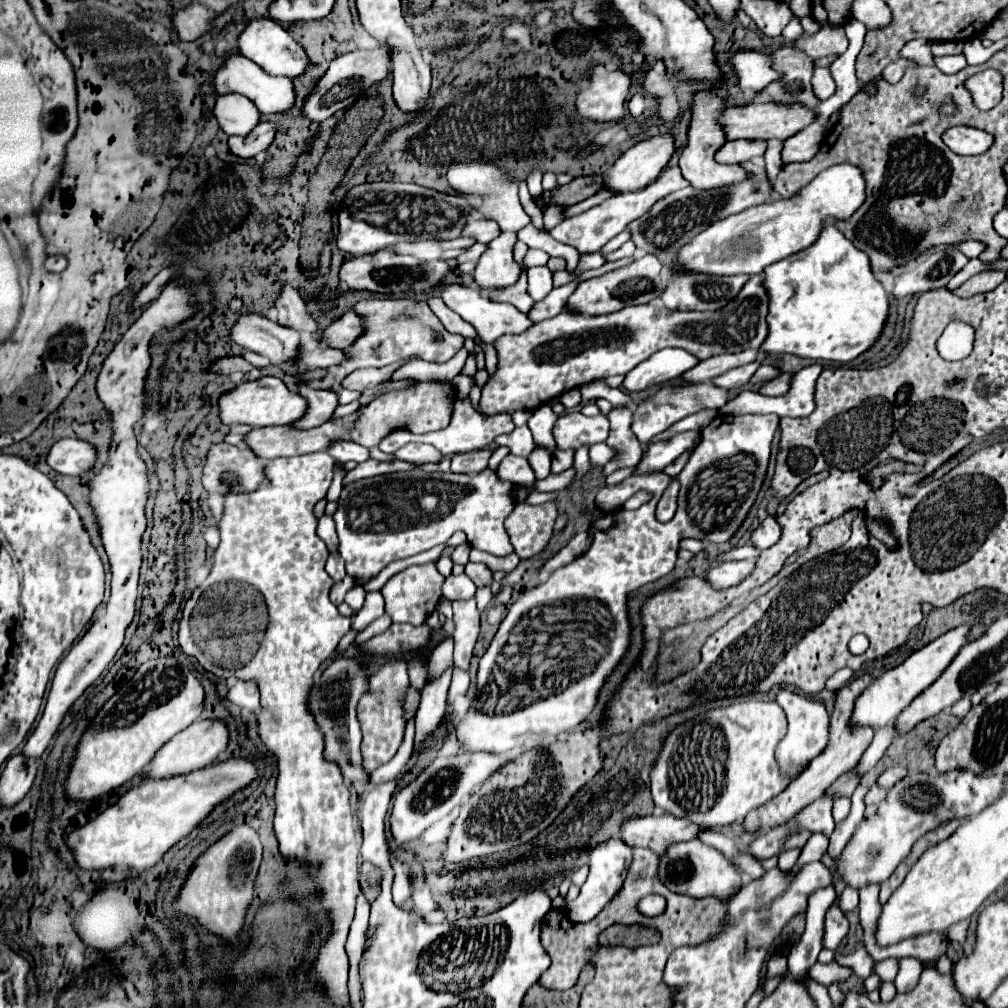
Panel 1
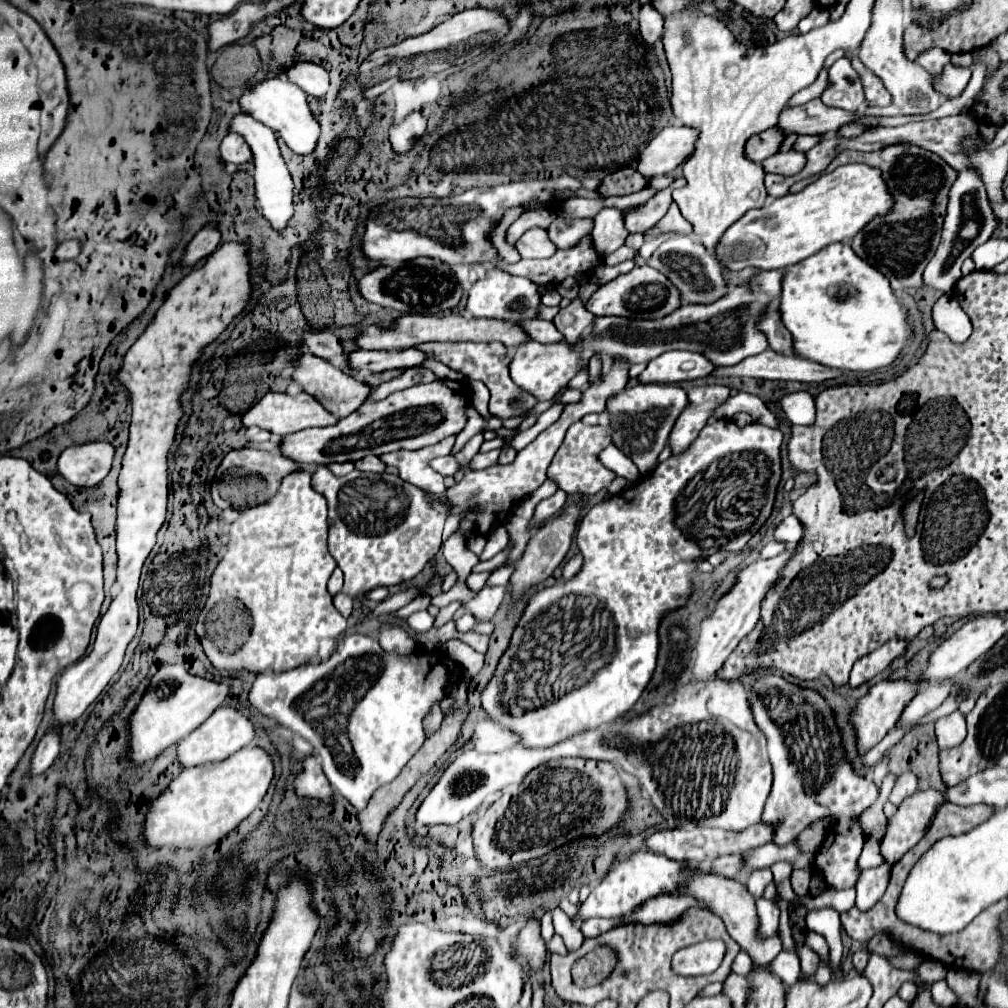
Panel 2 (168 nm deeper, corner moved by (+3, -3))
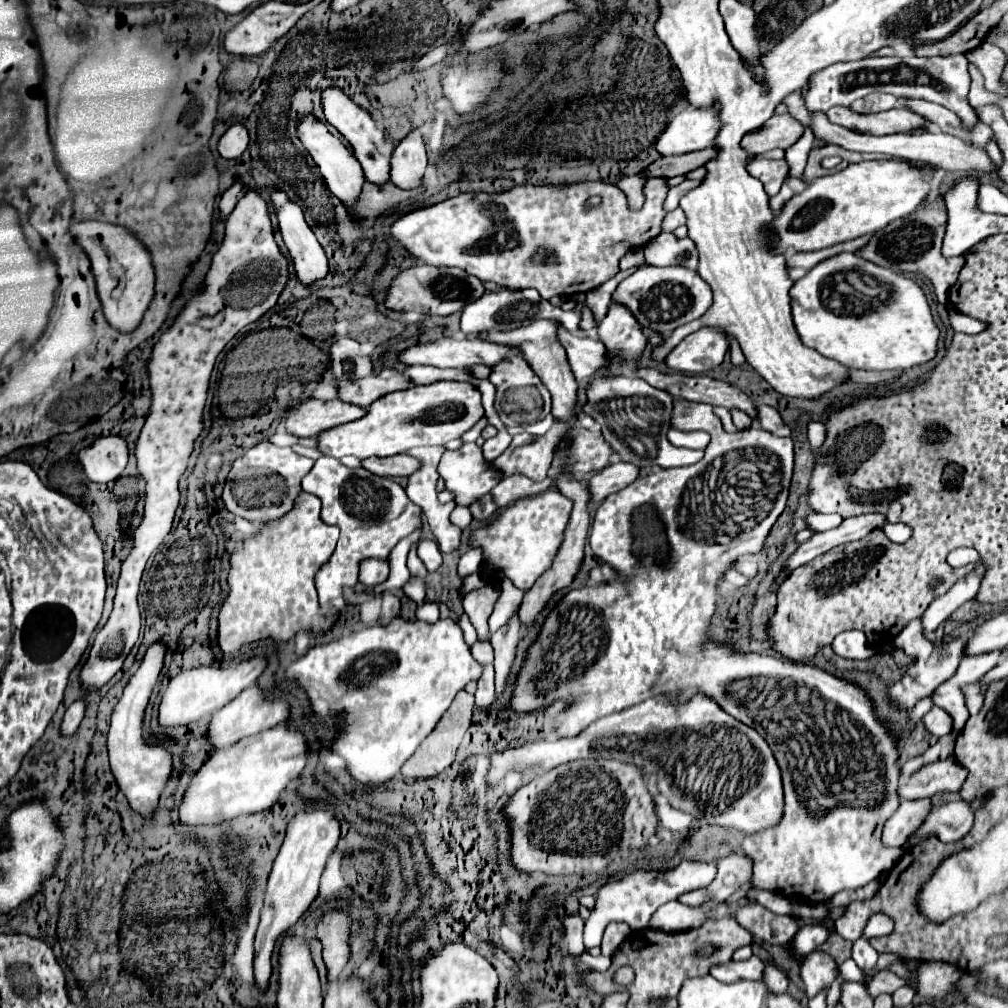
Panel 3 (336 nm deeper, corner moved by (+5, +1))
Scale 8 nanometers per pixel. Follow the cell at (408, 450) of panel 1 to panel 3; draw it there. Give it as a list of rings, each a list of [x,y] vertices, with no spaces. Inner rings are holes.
[[[465,443],[457,451],[445,451],[437,471],[439,471],[439,477],[445,481],[445,487],[451,493],[455,493],[455,503],[463,507],[471,507],[499,483],[499,473],[491,469],[491,465],[483,459],[481,447],[477,447],[477,443]]]

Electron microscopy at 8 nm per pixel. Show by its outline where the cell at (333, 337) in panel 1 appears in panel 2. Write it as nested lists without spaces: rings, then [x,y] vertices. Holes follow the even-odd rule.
[[[445,313],[441,317],[437,315],[403,315],[397,319],[393,329],[381,329],[377,325],[367,327],[359,339],[357,345],[361,349],[405,349],[405,347],[413,347],[419,343],[427,343],[425,339],[435,339],[435,341],[447,341],[447,343],[455,343],[457,341],[470,341],[473,343],[490,343],[501,341],[505,347],[513,349],[519,347],[521,343],[529,341],[529,335],[525,335],[525,331],[521,331],[517,325],[513,323],[505,323],[505,321],[495,321],[495,319],[475,319],[475,317],[463,317],[457,313]]]

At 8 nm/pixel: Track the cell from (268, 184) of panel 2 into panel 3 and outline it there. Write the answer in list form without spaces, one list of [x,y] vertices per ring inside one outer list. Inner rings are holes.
[[[273,187],[273,193],[271,193],[271,201],[275,205],[275,211],[277,211],[277,221],[279,221],[279,231],[283,235],[283,243],[287,247],[287,253],[291,257],[291,263],[295,267],[295,273],[297,277],[301,279],[301,283],[305,287],[313,287],[313,283],[321,277],[327,275],[327,257],[325,257],[325,251],[323,247],[319,245],[319,241],[315,239],[311,227],[305,223],[303,219],[303,211],[301,207],[287,195],[285,189],[281,187]]]

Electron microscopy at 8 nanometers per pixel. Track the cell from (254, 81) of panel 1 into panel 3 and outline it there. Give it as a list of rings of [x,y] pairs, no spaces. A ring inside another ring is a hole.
[[[305,113],[305,115],[297,117],[295,133],[297,133],[297,139],[303,143],[303,147],[309,151],[309,155],[313,157],[313,161],[317,163],[317,167],[321,169],[321,175],[323,175],[325,183],[329,185],[331,193],[337,195],[345,203],[345,207],[353,213],[351,207],[357,203],[359,193],[361,193],[361,185],[363,185],[363,179],[365,179],[363,169],[361,169],[359,161],[355,159],[355,155],[351,151],[347,151],[341,145],[341,141],[327,131],[327,125],[321,123],[313,113]]]

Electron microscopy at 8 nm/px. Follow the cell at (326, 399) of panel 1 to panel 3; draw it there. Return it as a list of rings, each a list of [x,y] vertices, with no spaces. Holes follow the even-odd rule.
[[[395,375],[389,379],[383,377],[351,379],[351,381],[337,381],[337,397],[343,403],[351,403],[367,409],[375,399],[407,387],[409,387],[409,379],[405,375]]]

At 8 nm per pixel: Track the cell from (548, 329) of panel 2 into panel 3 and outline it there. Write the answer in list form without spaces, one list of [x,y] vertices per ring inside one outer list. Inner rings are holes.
[[[563,325],[557,327],[557,339],[567,351],[567,359],[577,383],[589,379],[597,371],[603,371],[607,365],[605,347],[601,341],[587,335],[573,335]]]

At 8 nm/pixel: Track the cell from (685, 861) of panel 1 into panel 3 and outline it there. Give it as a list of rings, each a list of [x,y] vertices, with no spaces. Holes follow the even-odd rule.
[[[765,961],[765,969],[763,969],[763,983],[767,985],[767,989],[775,995],[783,995],[787,993],[789,981],[785,977],[783,971],[779,971],[771,961]]]

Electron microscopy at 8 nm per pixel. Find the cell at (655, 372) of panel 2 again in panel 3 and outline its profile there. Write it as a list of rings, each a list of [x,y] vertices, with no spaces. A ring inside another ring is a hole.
[[[701,327],[687,335],[667,357],[665,365],[679,373],[707,373],[721,365],[727,353],[725,331],[719,327]]]

